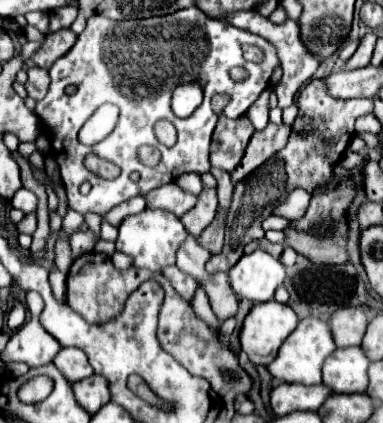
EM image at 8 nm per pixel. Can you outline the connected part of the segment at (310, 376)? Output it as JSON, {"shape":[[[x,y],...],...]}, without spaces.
{"shape":[[[304,318],[298,322],[296,330],[284,340],[284,344],[278,350],[278,356],[268,366],[268,372],[276,380],[284,380],[284,382],[320,384],[322,382],[322,364],[334,350],[336,350],[336,344],[332,340],[328,324],[318,318]]]}

